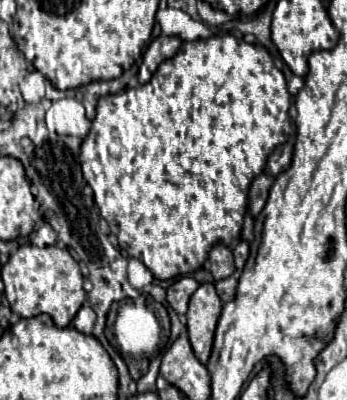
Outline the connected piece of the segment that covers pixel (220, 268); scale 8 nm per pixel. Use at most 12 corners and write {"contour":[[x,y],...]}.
{"contour":[[224,245],[210,251],[210,273],[216,281],[236,271],[232,251]]}

